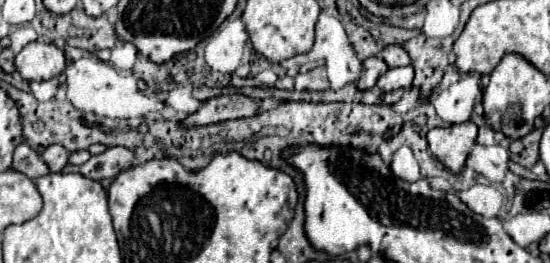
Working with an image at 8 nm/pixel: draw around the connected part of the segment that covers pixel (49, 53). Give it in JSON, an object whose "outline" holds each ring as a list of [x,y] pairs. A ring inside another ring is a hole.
{"outline":[[[32,41],[16,55],[16,69],[26,81],[46,81],[64,71],[64,51],[52,43]]]}

